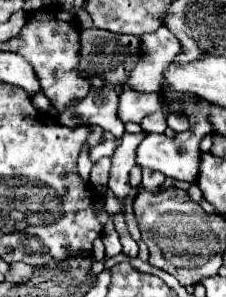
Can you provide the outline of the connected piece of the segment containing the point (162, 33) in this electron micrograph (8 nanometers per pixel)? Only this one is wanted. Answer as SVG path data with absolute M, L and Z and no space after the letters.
M165 26L157 32L139 36L139 44L143 44L143 56L137 60L135 68L131 68L127 86L143 94L159 92L163 86L163 72L181 52L181 44Z

